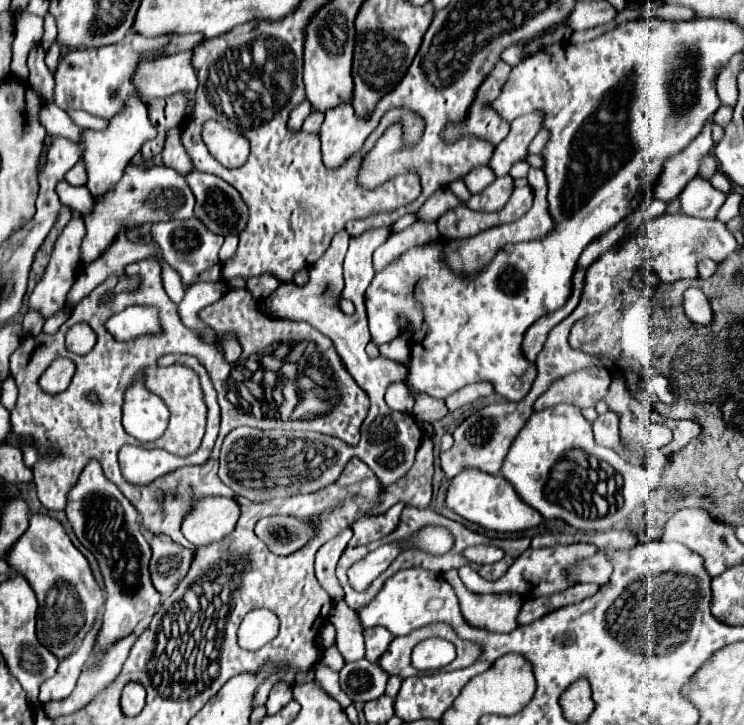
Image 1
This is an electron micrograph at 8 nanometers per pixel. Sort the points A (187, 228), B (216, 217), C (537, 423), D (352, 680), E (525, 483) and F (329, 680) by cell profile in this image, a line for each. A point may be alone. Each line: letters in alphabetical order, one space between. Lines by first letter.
A
B
C E
D
F

